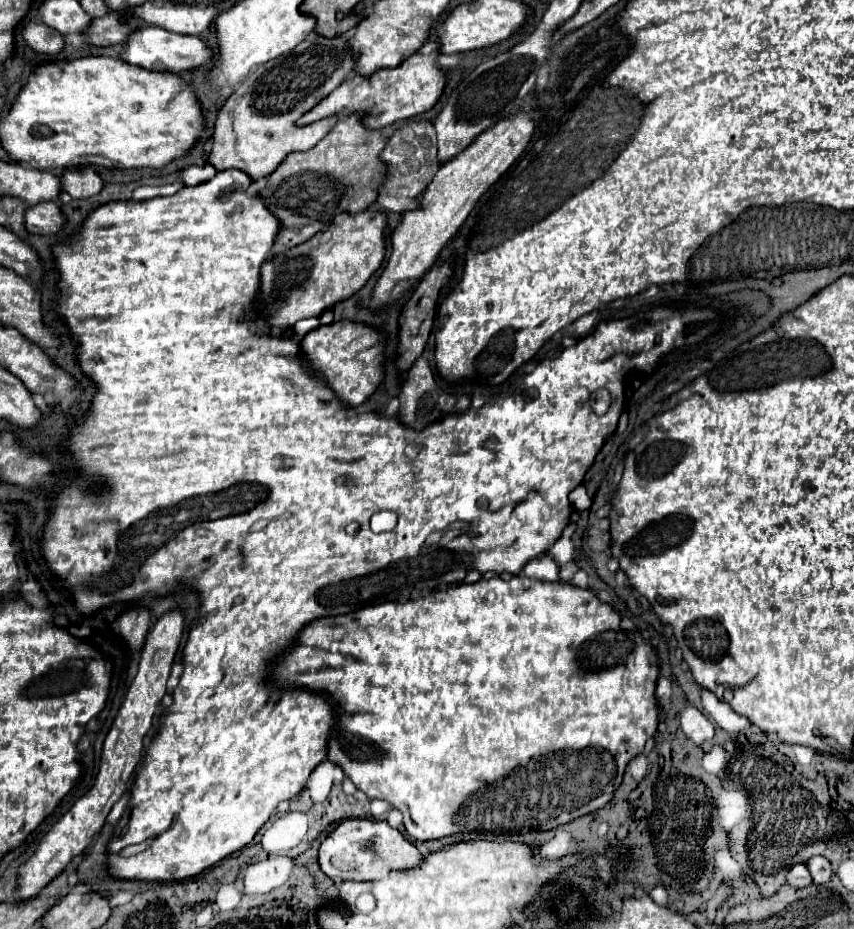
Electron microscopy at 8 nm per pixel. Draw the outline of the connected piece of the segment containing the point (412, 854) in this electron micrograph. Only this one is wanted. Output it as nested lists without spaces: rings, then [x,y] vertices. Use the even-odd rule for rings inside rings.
[[[346,819],[342,821],[320,845],[318,851],[318,861],[322,871],[330,879],[340,879],[340,881],[376,881],[382,879],[384,873],[390,871],[406,871],[412,867],[418,867],[424,863],[424,855],[394,827],[388,825],[388,821],[370,821],[370,819]]]

